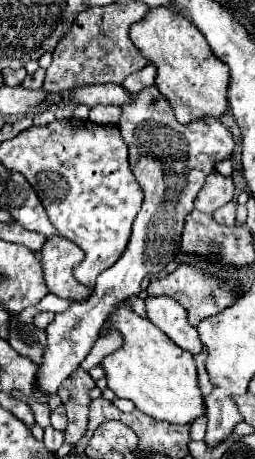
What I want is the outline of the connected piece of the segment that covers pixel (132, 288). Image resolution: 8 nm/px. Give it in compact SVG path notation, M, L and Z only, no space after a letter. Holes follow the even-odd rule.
M154 85L150 89L142 89L142 93L134 95L130 103L122 105L118 127L130 149L130 169L144 191L144 203L134 219L132 237L124 255L110 269L100 273L94 295L88 301L72 303L66 311L56 313L54 321L46 327L48 349L38 371L38 389L42 393L56 393L60 383L74 373L84 361L86 353L90 353L112 309L126 297L138 295L140 281L146 275L160 273L170 261L174 261L180 251L178 243L182 237L184 219L194 209L194 199L202 189L206 175L214 171L218 161L228 159L234 149L232 133L220 123L220 119L206 117L202 121L192 121L190 125L178 123L174 111L170 111L170 103ZM162 201L164 221L154 221L162 211Z

